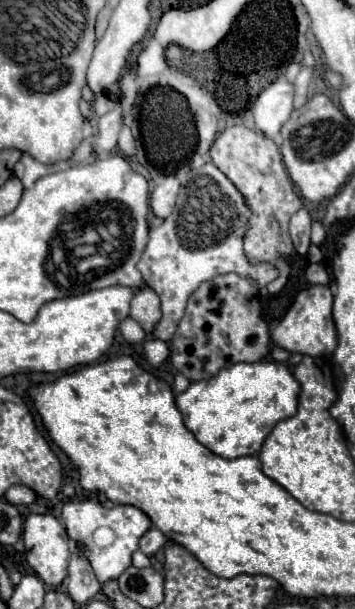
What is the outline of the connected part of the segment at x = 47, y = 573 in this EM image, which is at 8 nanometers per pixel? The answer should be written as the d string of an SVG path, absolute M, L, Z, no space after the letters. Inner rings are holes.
M31 513L23 529L27 563L47 585L61 585L67 577L69 539L63 525L49 513Z

